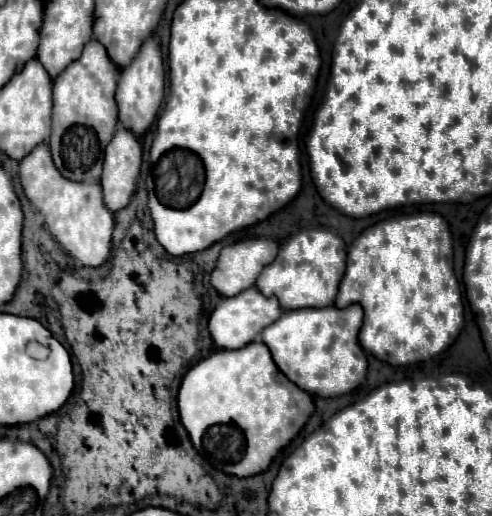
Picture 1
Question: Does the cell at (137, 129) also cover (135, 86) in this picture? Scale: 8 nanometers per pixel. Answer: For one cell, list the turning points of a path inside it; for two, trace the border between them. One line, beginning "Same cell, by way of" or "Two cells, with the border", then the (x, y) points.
Same cell, by way of (144, 90)

